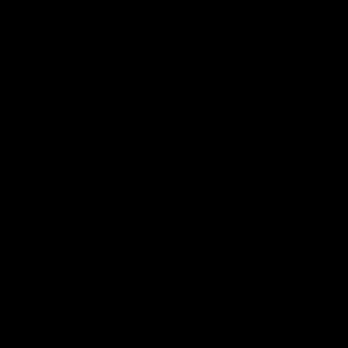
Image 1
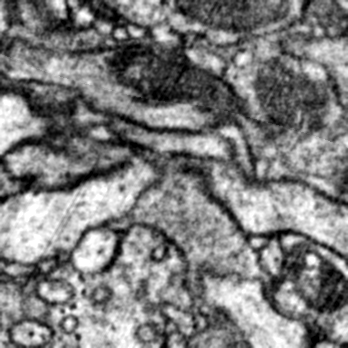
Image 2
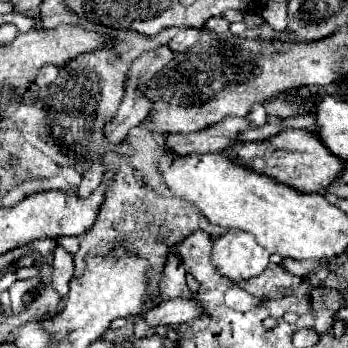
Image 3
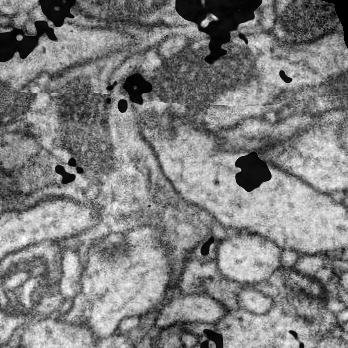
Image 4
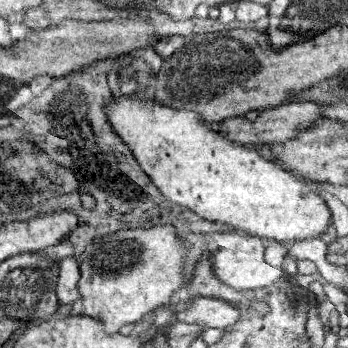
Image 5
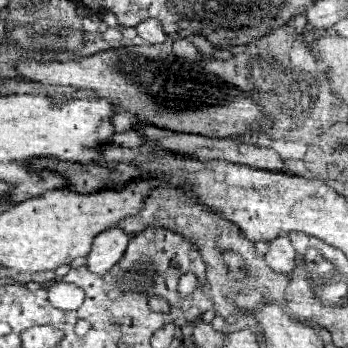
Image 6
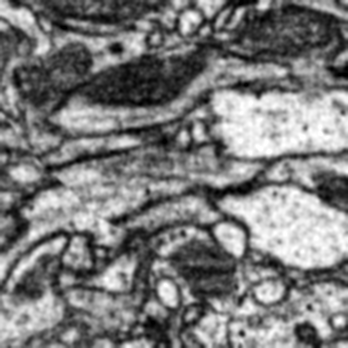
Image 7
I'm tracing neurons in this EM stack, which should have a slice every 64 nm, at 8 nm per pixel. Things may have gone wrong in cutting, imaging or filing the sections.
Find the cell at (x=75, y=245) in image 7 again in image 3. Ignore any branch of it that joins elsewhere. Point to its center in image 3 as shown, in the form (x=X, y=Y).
(x=64, y=268)

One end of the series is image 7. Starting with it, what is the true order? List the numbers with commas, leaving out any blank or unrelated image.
7, 6, 2, 3, 4, 5

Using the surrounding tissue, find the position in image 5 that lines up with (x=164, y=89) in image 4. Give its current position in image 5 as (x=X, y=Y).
(x=163, y=84)

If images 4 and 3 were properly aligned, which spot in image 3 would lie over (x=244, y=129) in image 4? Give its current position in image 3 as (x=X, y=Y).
(x=235, y=129)

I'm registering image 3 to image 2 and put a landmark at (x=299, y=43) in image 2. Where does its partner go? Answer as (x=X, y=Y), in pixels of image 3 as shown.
(x=60, y=40)

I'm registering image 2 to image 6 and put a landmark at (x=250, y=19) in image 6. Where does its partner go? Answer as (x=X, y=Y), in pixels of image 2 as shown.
(x=262, y=22)

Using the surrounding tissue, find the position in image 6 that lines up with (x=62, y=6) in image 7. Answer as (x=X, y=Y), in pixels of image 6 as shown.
(x=276, y=13)

